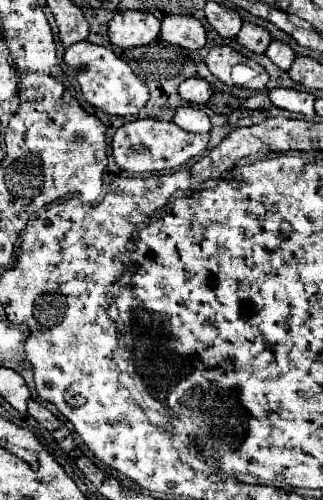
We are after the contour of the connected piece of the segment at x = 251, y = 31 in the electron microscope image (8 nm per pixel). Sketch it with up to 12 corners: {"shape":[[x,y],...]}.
{"shape":[[244,23],[236,41],[264,53],[272,37],[264,27]]}

